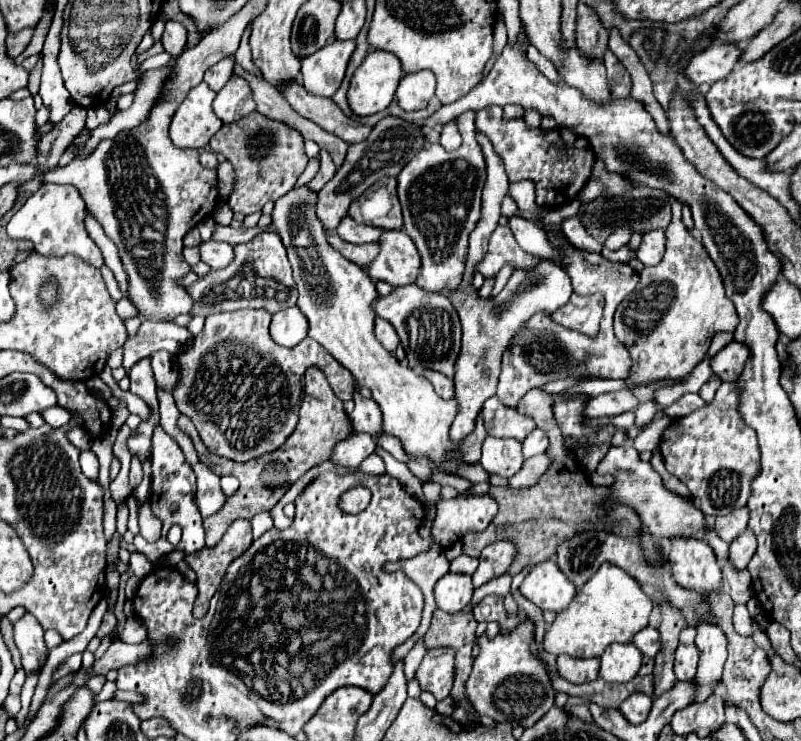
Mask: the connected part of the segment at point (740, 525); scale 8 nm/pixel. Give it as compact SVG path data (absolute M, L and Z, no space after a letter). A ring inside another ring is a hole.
M746 507L736 509L724 517L716 517L718 537L724 539L726 543L732 543L736 537L740 537L740 533L744 533L744 527L748 525L748 517L750 517L750 511Z

